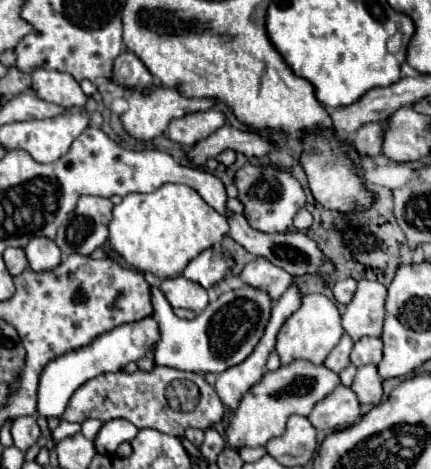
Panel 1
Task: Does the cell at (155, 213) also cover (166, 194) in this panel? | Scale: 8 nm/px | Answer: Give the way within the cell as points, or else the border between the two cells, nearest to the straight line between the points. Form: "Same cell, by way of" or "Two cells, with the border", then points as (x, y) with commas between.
Same cell, by way of (169, 203)

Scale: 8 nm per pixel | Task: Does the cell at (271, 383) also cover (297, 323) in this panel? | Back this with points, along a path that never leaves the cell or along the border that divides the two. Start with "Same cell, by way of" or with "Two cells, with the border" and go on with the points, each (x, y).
Two cells, with the border (281, 365), (288, 365), (289, 363), (291, 363), (291, 361), (296, 360), (308, 361), (313, 365), (323, 364)

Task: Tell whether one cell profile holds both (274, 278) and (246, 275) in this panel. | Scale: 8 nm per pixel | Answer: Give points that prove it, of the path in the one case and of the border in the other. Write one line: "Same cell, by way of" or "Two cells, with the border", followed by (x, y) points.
Same cell, by way of (260, 277)

